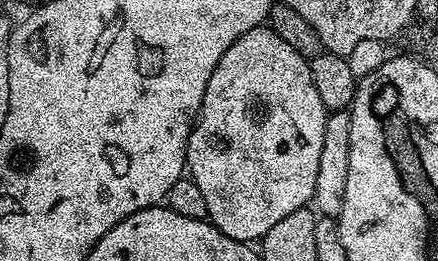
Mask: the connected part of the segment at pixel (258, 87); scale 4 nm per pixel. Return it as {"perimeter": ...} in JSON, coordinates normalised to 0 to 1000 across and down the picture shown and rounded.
{"perimeter":[[[594,103],[543,142],[523,180],[523,195],[505,211],[495,257],[486,257],[486,287],[477,287],[477,318],[468,333],[468,364],[454,414],[454,460],[436,498],[436,529],[427,552],[422,648],[436,690],[450,701],[459,747],[468,747],[473,831],[482,858],[498,870],[514,900],[523,900],[523,916],[582,931],[610,897],[614,870],[651,839],[651,824],[669,824],[669,808],[708,789],[715,716],[724,716],[724,636],[733,613],[733,544],[742,536],[749,429],[733,395],[733,364],[724,364],[724,318],[715,318],[703,222],[678,211],[678,195],[669,195],[669,180],[660,180],[660,165],[642,149],[642,134],[626,126],[616,103]]]}

